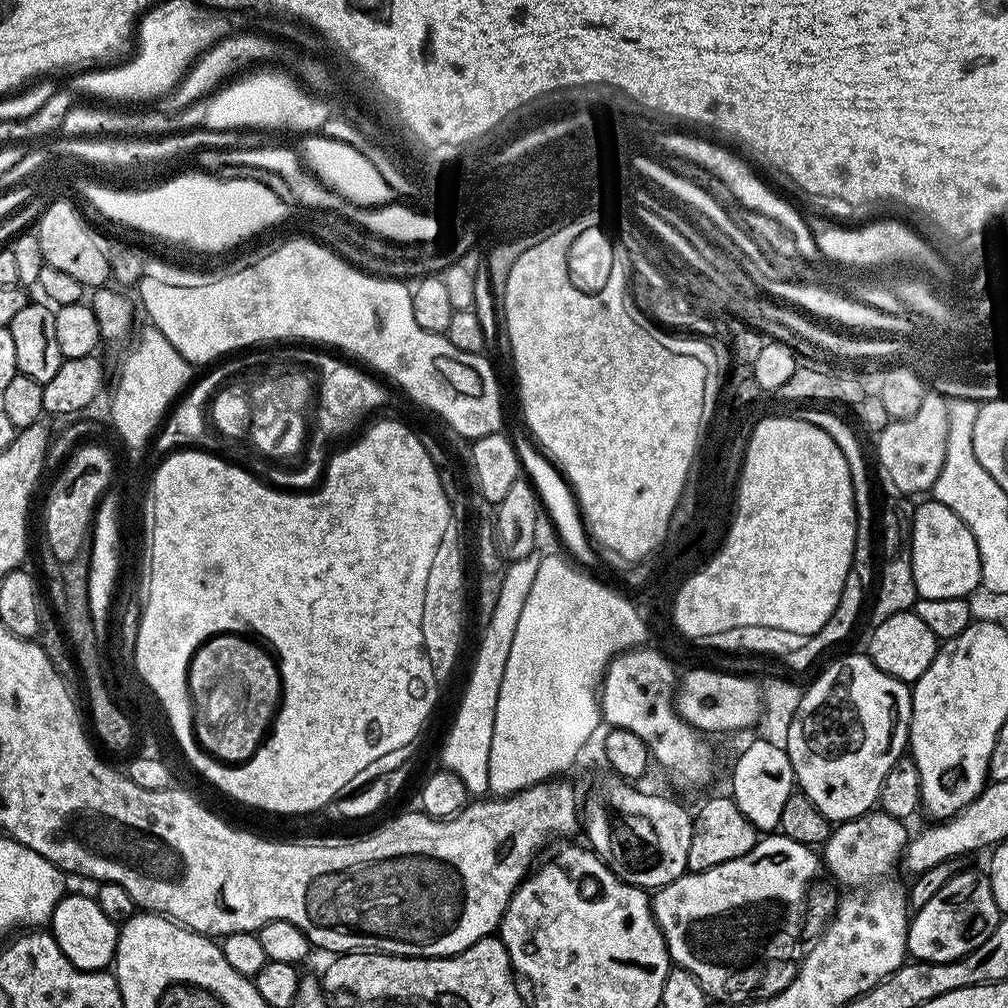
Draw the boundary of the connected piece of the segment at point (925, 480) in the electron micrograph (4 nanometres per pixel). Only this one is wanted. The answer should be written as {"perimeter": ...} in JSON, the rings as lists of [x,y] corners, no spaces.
{"perimeter":[[[932,390],[925,391],[922,406],[910,418],[889,420],[884,430],[875,437],[876,456],[888,475],[888,480],[905,497],[915,497],[915,492],[931,493],[942,462],[946,462],[946,434],[950,434],[949,397],[939,396]]]}

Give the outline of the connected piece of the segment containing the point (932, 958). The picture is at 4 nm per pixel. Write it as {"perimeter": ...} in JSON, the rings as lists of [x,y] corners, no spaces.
{"perimeter":[[[957,871],[956,876],[950,878],[950,882],[946,882],[946,886],[942,886],[942,890],[938,890],[938,894],[934,894],[934,898],[930,898],[930,902],[926,902],[926,906],[915,909],[908,925],[909,953],[917,960],[929,960],[930,962],[957,960],[970,950],[982,946],[982,942],[986,942],[986,938],[990,938],[990,934],[996,929],[1001,919],[1002,914],[994,902],[994,894],[990,890],[987,875],[983,871]]]}

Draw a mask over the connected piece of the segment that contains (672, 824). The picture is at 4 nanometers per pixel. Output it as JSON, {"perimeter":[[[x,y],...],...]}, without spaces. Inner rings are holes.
{"perimeter":[[[607,774],[600,776],[592,784],[588,797],[582,800],[582,832],[588,835],[587,843],[591,851],[600,857],[600,861],[618,878],[630,882],[645,890],[659,890],[674,882],[688,872],[686,854],[690,854],[690,834],[692,816],[680,804],[667,800],[664,796],[651,796],[648,792],[639,792],[623,776]]]}

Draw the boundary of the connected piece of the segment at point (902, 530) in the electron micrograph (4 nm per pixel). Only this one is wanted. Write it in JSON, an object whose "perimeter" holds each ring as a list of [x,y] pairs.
{"perimeter":[[[896,498],[900,500],[892,500],[884,508],[884,513],[878,516],[878,536],[884,539],[884,565],[878,568],[878,583],[875,585],[876,605],[872,608],[873,625],[886,622],[886,618],[890,618],[899,612],[906,612],[915,609],[916,601],[916,583],[914,582],[914,566],[912,565],[912,519],[916,513],[913,501],[908,498]]]}

